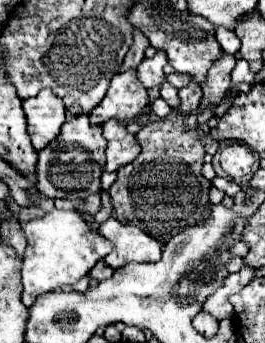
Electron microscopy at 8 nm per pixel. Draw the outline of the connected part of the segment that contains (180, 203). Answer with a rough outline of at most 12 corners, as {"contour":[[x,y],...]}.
{"contour":[[236,58],[210,68],[196,112],[136,132],[142,148],[110,188],[114,216],[162,246],[204,222],[196,118],[230,86]]}

